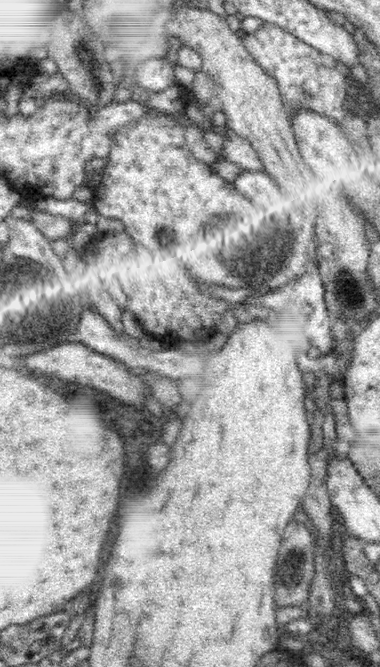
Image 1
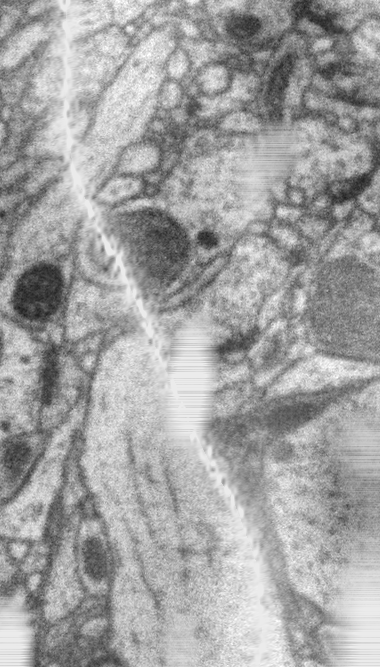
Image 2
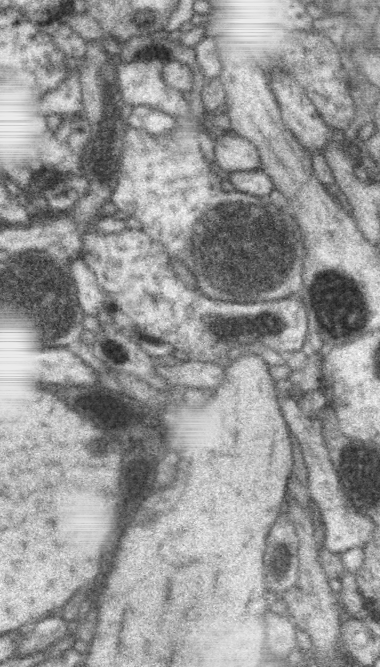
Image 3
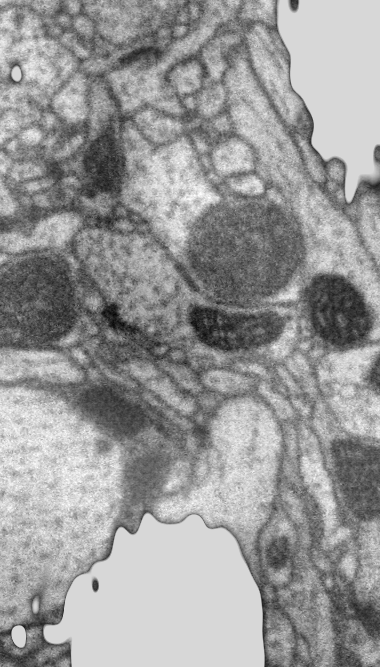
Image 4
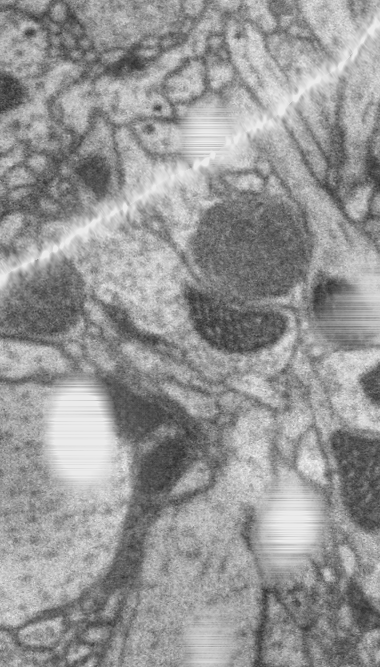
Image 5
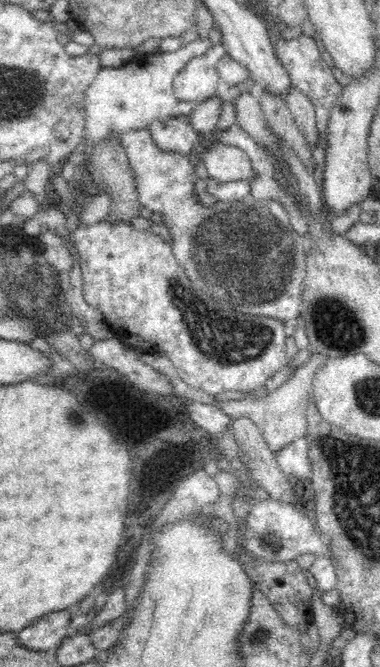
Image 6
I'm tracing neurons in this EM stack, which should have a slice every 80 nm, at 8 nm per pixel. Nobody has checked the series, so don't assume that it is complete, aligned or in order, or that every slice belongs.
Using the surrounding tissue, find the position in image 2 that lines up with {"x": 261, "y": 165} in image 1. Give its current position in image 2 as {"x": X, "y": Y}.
{"x": 111, "y": 169}

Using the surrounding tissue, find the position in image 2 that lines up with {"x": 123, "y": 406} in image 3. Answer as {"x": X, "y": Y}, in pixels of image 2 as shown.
{"x": 258, "y": 413}

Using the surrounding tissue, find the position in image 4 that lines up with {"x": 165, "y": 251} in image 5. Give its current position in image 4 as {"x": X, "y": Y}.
{"x": 159, "y": 255}

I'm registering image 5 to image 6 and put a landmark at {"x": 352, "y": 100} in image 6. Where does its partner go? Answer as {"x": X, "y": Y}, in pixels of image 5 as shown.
{"x": 358, "y": 95}

